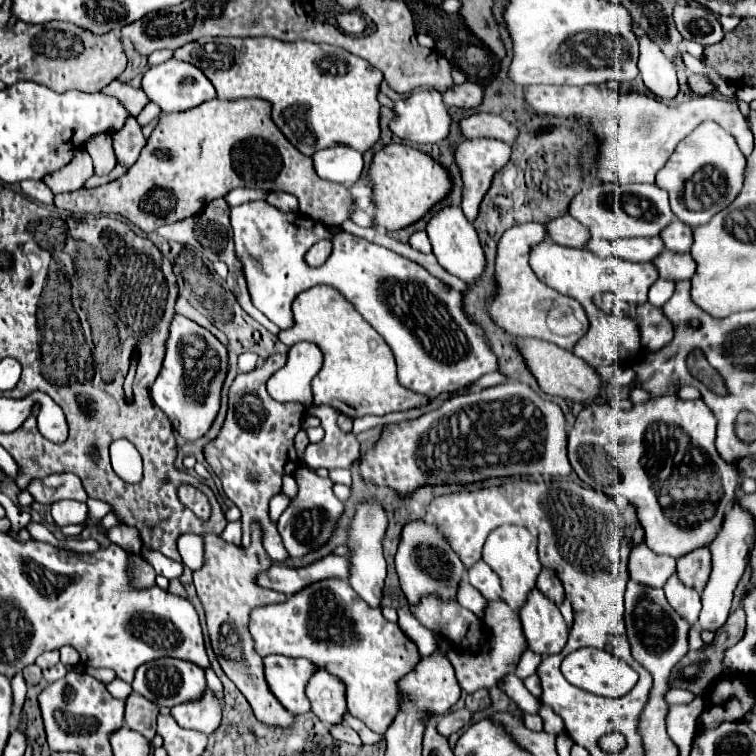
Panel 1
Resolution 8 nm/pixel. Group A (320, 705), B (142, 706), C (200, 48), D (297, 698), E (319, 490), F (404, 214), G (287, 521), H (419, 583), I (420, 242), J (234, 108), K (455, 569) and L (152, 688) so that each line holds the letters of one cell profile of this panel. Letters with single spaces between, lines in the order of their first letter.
A
B
C
D
E G
F
H K
I
J
L

